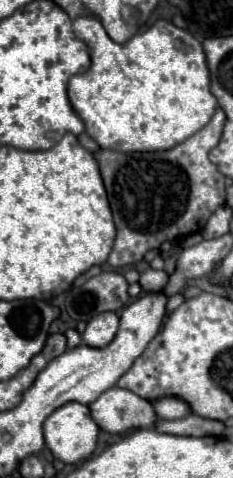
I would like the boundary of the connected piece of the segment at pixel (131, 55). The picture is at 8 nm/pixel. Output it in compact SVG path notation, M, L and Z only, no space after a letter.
M82 16L82 18L76 18L72 22L74 26L74 34L86 44L90 55L90 70L84 72L84 74L76 74L70 78L68 82L68 100L74 108L74 112L80 116L80 120L84 122L86 126L86 134L104 150L118 150L118 152L154 152L154 150L170 150L174 148L176 144L184 142L186 138L190 138L192 134L196 134L202 126L206 126L206 122L210 122L214 110L216 110L216 98L210 94L210 72L208 72L208 66L206 66L206 56L204 56L204 50L202 50L202 44L186 30L182 28L176 28L172 22L168 20L158 20L154 26L150 26L146 32L142 34L136 34L134 38L130 38L126 44L116 44L110 40L110 36L106 34L104 26L100 24L98 18L92 18L92 16Z

